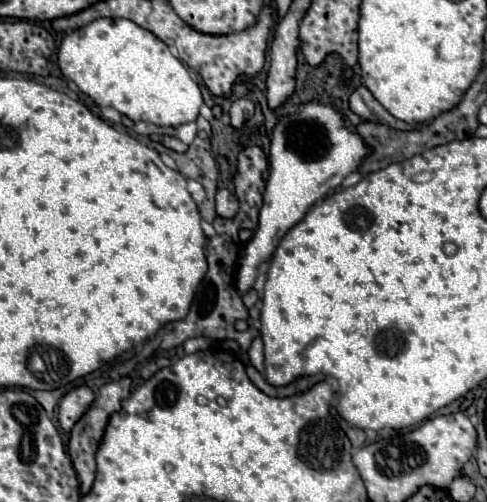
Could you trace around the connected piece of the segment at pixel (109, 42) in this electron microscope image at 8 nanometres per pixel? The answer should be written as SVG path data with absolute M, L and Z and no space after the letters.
M95 19L93 23L67 33L59 45L57 63L61 73L71 79L85 95L89 95L99 107L113 107L131 121L147 121L153 125L179 127L195 121L203 103L199 85L191 79L187 67L171 55L169 47L147 29L129 19Z

